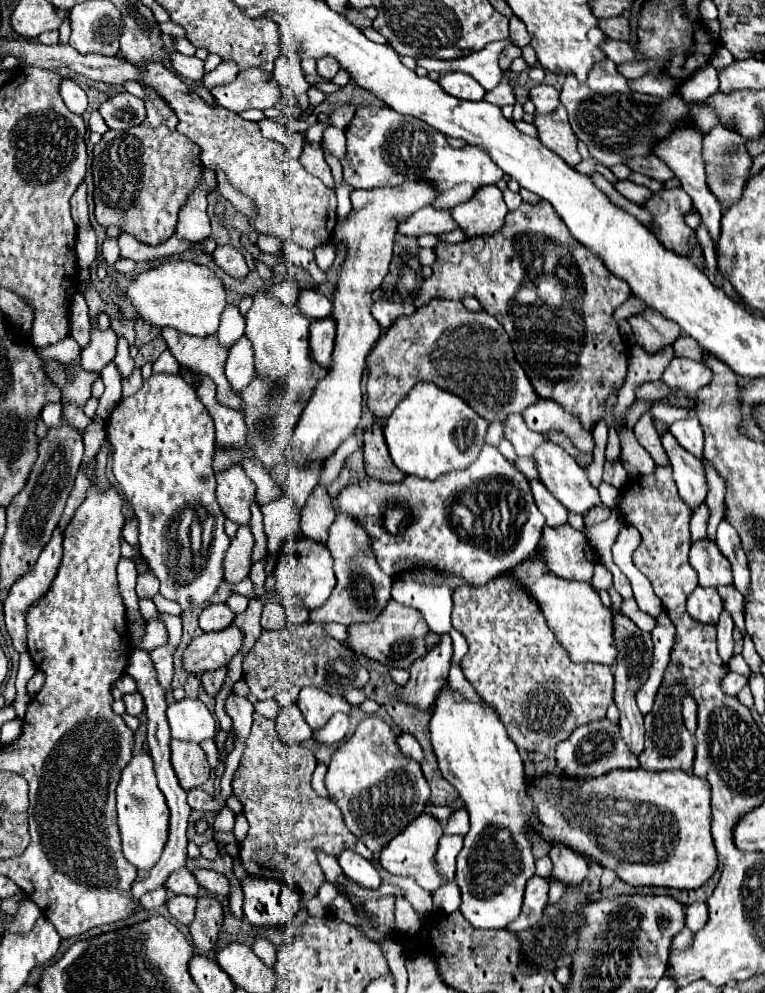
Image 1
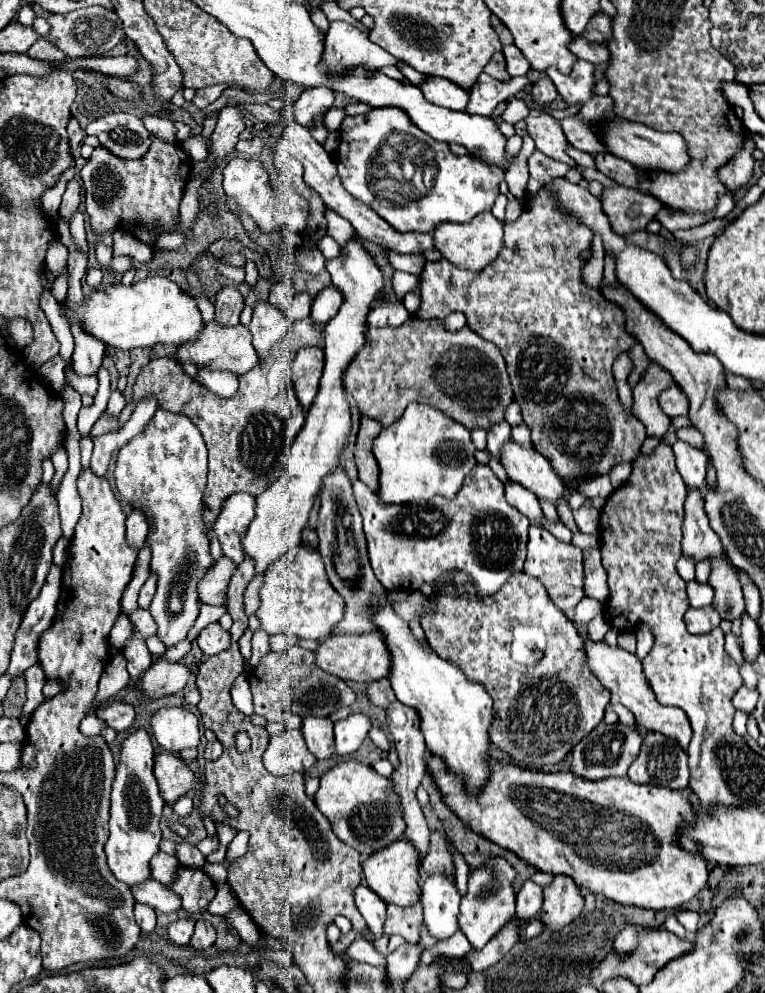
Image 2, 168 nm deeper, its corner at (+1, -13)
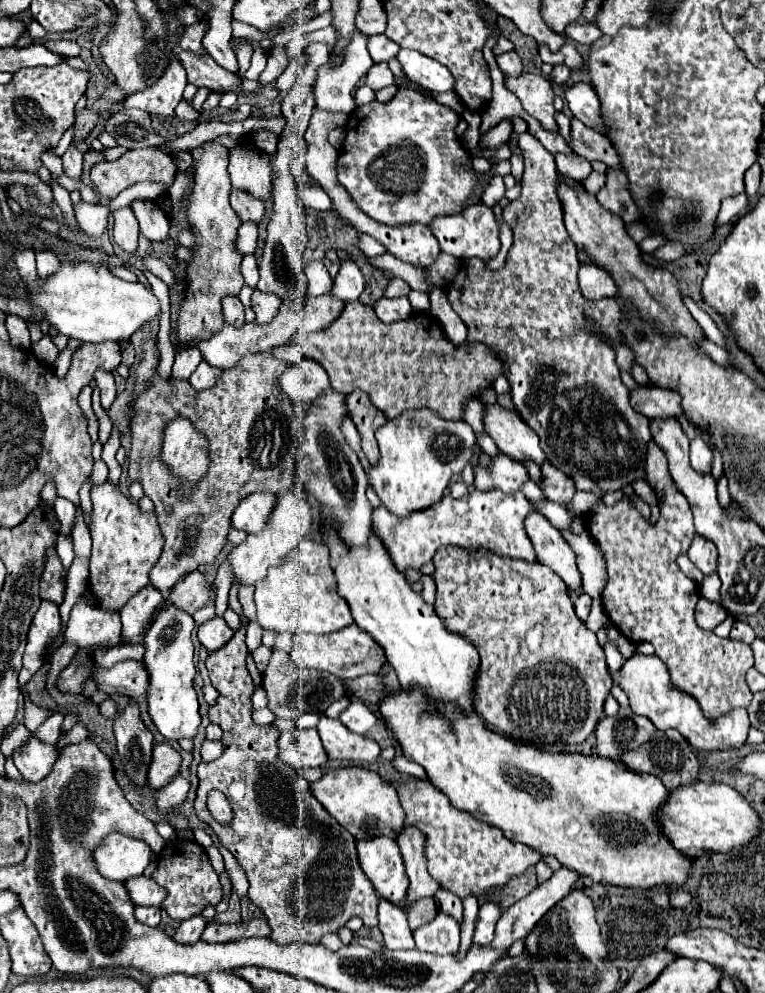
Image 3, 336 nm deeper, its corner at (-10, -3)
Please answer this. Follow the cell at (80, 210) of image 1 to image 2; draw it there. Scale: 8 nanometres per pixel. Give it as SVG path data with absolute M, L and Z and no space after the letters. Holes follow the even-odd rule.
M71 180L67 184L65 194L63 194L63 202L61 202L61 208L59 208L59 216L65 218L65 220L71 220L71 216L79 208L79 202L81 202L81 186L75 180Z

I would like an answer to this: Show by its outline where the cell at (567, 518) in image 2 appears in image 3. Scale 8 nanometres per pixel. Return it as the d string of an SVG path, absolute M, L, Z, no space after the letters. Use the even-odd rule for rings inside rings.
M544 462L540 466L540 470L542 470L540 490L544 492L546 500L558 502L558 504L566 504L568 500L572 500L572 496L576 494L576 488L574 488L570 476L566 476L564 472L560 472L558 468L554 468L548 462Z

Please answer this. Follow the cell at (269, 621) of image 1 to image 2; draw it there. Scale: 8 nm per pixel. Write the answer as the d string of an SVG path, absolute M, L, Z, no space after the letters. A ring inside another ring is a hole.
M257 630L255 634L253 634L253 656L251 656L251 668L255 668L257 666L257 662L271 650L271 646L269 646L269 634L265 632L265 630Z

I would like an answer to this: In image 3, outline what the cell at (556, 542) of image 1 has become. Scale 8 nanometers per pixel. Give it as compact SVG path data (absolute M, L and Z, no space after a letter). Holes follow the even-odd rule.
M530 512L526 516L524 530L536 550L538 562L552 568L570 590L578 588L582 578L576 566L576 554L560 536L560 532L538 512Z

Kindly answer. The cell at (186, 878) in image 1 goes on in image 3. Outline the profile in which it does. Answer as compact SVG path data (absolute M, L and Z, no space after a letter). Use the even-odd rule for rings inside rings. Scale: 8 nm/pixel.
M146 876L126 880L124 888L136 906L160 906L160 900L164 900L164 890Z

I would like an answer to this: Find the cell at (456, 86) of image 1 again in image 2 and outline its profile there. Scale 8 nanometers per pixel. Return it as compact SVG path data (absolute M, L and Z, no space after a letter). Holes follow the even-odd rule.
M429 76L421 84L421 90L429 102L449 110L465 110L469 104L469 92L447 78Z

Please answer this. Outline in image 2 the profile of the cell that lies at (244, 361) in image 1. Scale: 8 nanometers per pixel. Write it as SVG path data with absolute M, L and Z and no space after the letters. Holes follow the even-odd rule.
M201 368L199 370L199 376L201 376L201 382L205 388L209 388L213 394L217 396L223 396L223 398L231 398L235 392L237 392L237 386L239 386L239 376L233 374L233 372L227 372L227 370L205 370Z

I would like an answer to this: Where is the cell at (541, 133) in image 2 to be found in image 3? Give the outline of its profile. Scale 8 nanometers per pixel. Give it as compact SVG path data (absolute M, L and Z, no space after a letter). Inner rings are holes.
M522 74L516 78L504 78L504 86L518 96L522 108L534 116L546 130L558 132L554 120L554 90L552 82L540 74Z

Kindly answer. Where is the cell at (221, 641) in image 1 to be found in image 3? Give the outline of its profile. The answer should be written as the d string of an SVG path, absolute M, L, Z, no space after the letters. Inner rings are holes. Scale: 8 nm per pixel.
M124 660L114 664L112 668L98 668L94 672L94 682L98 692L104 692L104 694L118 692L118 694L132 696L140 704L142 722L146 724L146 728L152 726L152 720L146 714L146 708L142 702L148 690L148 672L144 672L144 664L134 660Z

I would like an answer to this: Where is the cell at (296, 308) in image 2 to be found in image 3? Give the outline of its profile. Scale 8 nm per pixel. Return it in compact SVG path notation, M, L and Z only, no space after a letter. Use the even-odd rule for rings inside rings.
M310 262L306 266L306 278L308 278L308 296L320 296L332 290L332 278L324 262Z

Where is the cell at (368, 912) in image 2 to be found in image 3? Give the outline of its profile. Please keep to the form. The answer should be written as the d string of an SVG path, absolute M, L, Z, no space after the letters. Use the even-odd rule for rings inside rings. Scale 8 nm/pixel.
M380 900L378 906L378 928L384 936L384 944L388 950L412 950L414 938L408 928L406 914L396 906Z

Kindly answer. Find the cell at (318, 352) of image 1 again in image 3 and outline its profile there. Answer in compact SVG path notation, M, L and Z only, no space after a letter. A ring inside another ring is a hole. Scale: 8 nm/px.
M304 358L296 368L288 366L282 372L280 388L294 404L312 404L316 396L330 390L330 380L320 364Z

